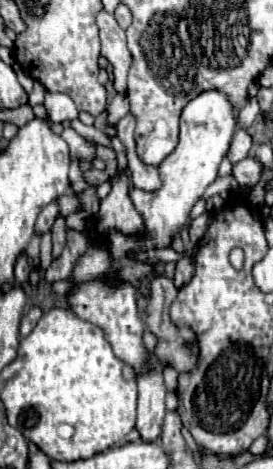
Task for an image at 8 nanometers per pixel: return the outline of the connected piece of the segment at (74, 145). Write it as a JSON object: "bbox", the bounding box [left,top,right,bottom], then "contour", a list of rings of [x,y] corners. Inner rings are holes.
{"bbox":[62,127,94,171],"contour":[[[68,127],[68,129],[62,131],[62,139],[68,143],[70,155],[80,159],[82,171],[88,169],[88,167],[90,167],[90,161],[94,159],[94,143],[90,143],[90,141],[84,139],[84,137],[80,137],[72,127]]]}

